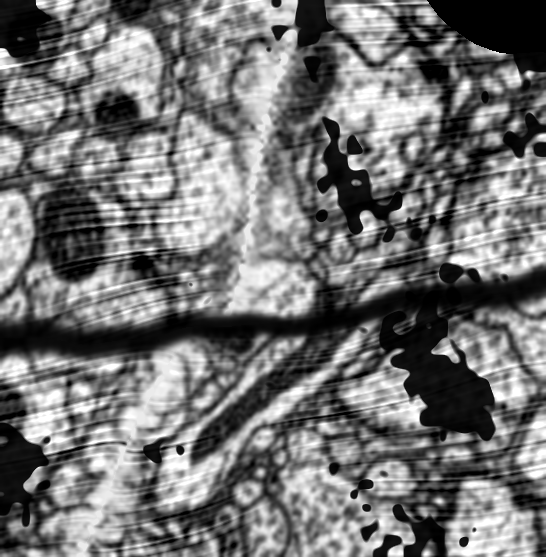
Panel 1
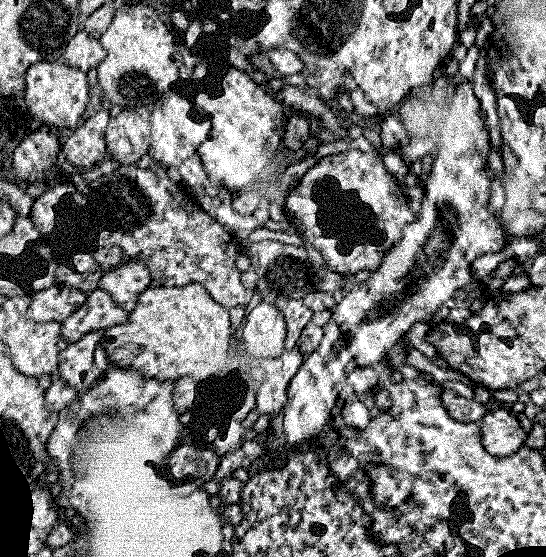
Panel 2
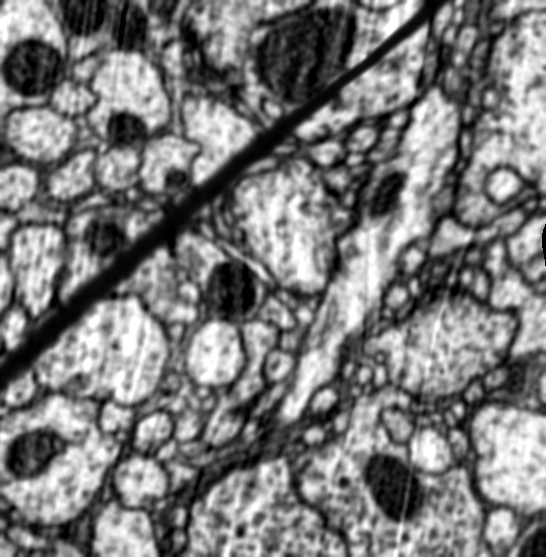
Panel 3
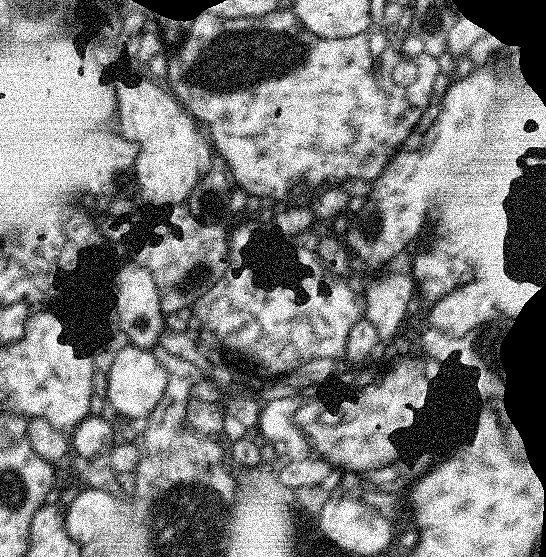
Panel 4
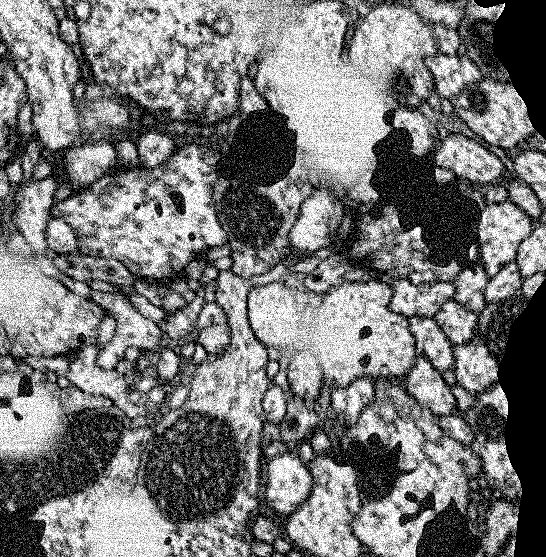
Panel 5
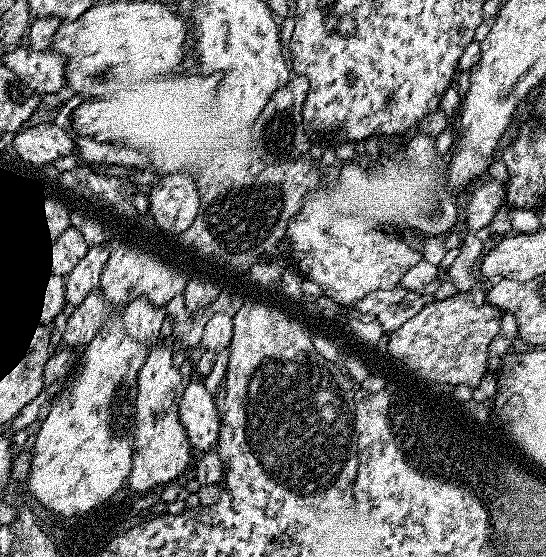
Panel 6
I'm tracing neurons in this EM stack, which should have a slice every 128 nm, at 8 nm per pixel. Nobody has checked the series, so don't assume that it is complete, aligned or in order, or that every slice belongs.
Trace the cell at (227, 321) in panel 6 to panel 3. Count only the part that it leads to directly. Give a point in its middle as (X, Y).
(186, 426)

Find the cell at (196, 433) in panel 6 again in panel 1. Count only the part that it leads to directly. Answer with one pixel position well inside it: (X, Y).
(64, 488)

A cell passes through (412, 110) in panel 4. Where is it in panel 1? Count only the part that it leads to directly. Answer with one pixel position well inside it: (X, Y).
(360, 118)

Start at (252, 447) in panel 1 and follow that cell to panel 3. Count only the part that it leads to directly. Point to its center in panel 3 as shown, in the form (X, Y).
(325, 401)

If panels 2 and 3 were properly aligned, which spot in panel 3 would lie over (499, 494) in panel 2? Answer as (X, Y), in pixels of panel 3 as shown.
(421, 517)

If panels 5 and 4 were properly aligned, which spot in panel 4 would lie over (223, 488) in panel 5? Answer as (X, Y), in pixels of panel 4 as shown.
(162, 533)

